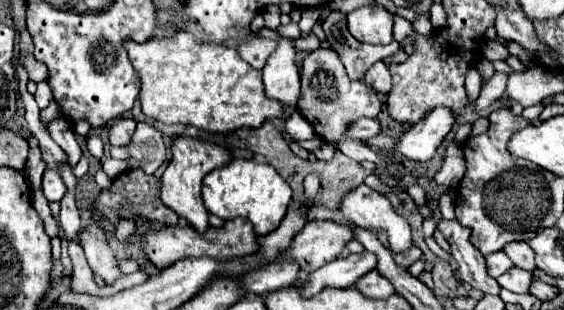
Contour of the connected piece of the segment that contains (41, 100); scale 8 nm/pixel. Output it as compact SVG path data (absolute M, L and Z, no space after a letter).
M40 81L38 83L38 91L36 91L36 103L38 103L38 107L40 109L44 109L48 103L50 103L50 99L52 99L52 91L50 91L50 85L46 83L46 81Z

